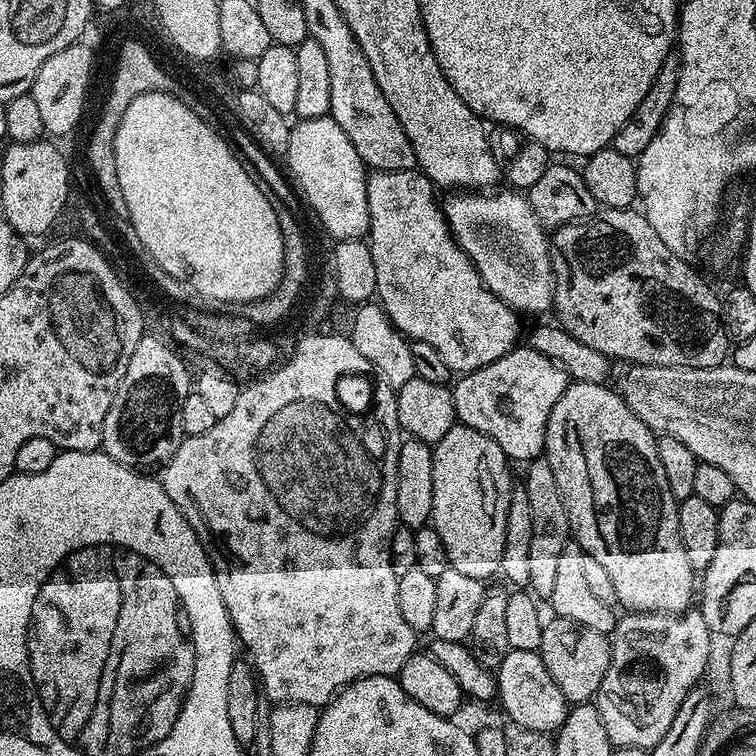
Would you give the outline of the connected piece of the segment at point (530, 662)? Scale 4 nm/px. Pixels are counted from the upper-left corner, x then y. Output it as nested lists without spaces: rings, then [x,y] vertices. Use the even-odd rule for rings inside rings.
[[[511,650],[503,658],[500,667],[495,669],[496,690],[498,693],[498,704],[504,707],[507,719],[518,726],[526,726],[526,730],[538,730],[539,732],[555,733],[564,724],[570,707],[568,699],[562,694],[558,682],[550,678],[550,670],[542,662],[539,652],[530,650]]]

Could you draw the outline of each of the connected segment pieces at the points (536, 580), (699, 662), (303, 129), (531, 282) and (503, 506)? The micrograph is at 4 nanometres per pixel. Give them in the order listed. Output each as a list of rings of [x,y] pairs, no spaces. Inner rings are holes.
[[[548,459],[529,460],[526,468],[528,468],[528,473],[522,480],[522,486],[534,510],[534,535],[530,538],[530,582],[528,586],[537,597],[551,598],[554,594],[558,558],[572,536],[572,527],[570,518],[566,514],[564,499],[558,490],[558,481],[554,478],[554,470],[550,468]]]
[[[698,610],[679,614],[629,611],[624,615],[617,619],[616,628],[610,633],[610,666],[606,670],[606,678],[602,678],[600,688],[596,691],[594,703],[602,714],[602,722],[606,722],[606,734],[610,734],[613,748],[638,746],[651,750],[659,744],[666,730],[670,730],[670,722],[674,722],[684,699],[701,683],[700,679],[708,668],[708,659],[712,656],[714,634]]]
[[[331,115],[300,120],[292,124],[286,163],[292,171],[293,178],[296,179],[297,186],[300,187],[301,194],[304,195],[305,202],[312,207],[312,212],[320,219],[321,226],[333,236],[333,241],[359,240],[369,235],[370,210],[366,202],[366,165],[362,162],[358,150],[354,150],[354,142],[346,138],[346,130],[342,130],[342,126],[338,126],[338,122],[334,122]]]
[[[456,190],[451,193],[452,196],[447,201],[443,201],[442,207],[444,217],[448,223],[448,228],[452,231],[452,236],[456,239],[456,244],[470,258],[470,262],[478,270],[478,274],[482,278],[482,282],[490,289],[498,298],[502,298],[502,302],[506,302],[515,308],[517,313],[525,314],[524,312],[548,312],[551,313],[554,308],[556,298],[556,281],[552,274],[552,253],[550,251],[550,236],[543,224],[540,223],[538,214],[534,214],[534,210],[530,206],[527,195],[521,194],[516,190],[504,190],[508,192],[496,192],[500,190],[492,190],[485,194],[480,190]]]
[[[459,422],[450,430],[446,430],[446,438],[442,438],[434,445],[432,457],[434,458],[434,506],[430,524],[438,530],[438,538],[442,538],[442,546],[446,546],[448,566],[470,578],[491,581],[491,576],[500,572],[502,546],[506,538],[506,516],[510,510],[510,498],[514,487],[512,472],[508,469],[510,461],[504,455],[502,446],[498,446],[498,442]]]

